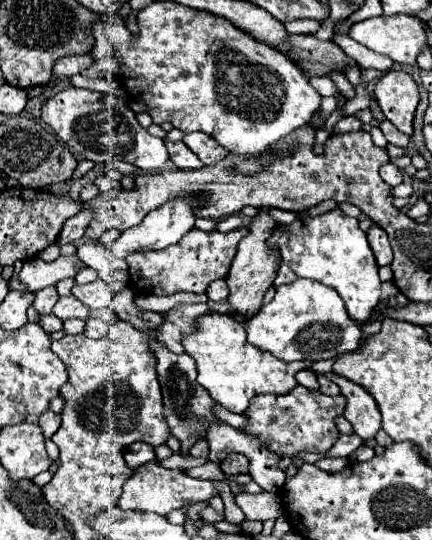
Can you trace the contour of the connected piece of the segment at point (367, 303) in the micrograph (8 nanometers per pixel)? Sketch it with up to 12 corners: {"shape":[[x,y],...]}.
{"shape":[[340,209],[276,227],[274,287],[302,277],[338,291],[366,323],[378,265]]}

